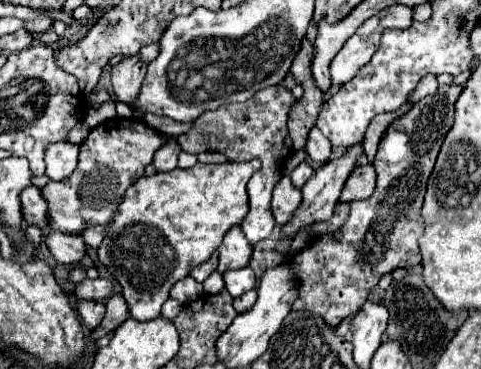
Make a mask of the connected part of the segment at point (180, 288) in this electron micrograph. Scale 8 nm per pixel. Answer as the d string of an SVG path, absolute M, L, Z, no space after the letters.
M191 276L179 280L171 290L171 298L177 298L181 304L193 302L193 300L197 300L201 296L203 296L203 286L199 282L195 282Z

